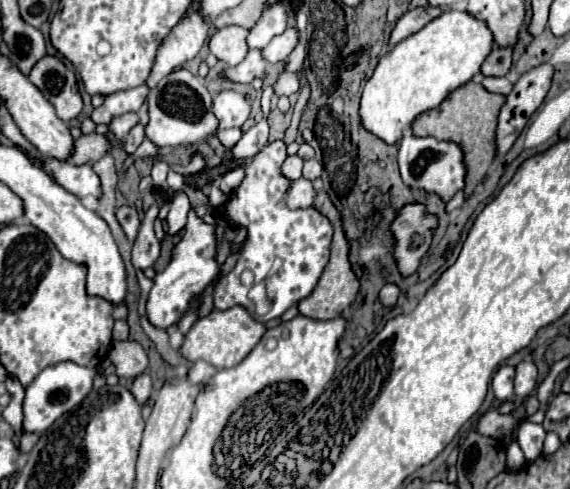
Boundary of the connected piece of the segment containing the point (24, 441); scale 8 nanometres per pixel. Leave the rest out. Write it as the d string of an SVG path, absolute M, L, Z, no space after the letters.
M21 432L19 434L19 448L21 448L21 452L29 452L35 444L37 444L37 440L39 440L39 434L29 434L29 432Z

